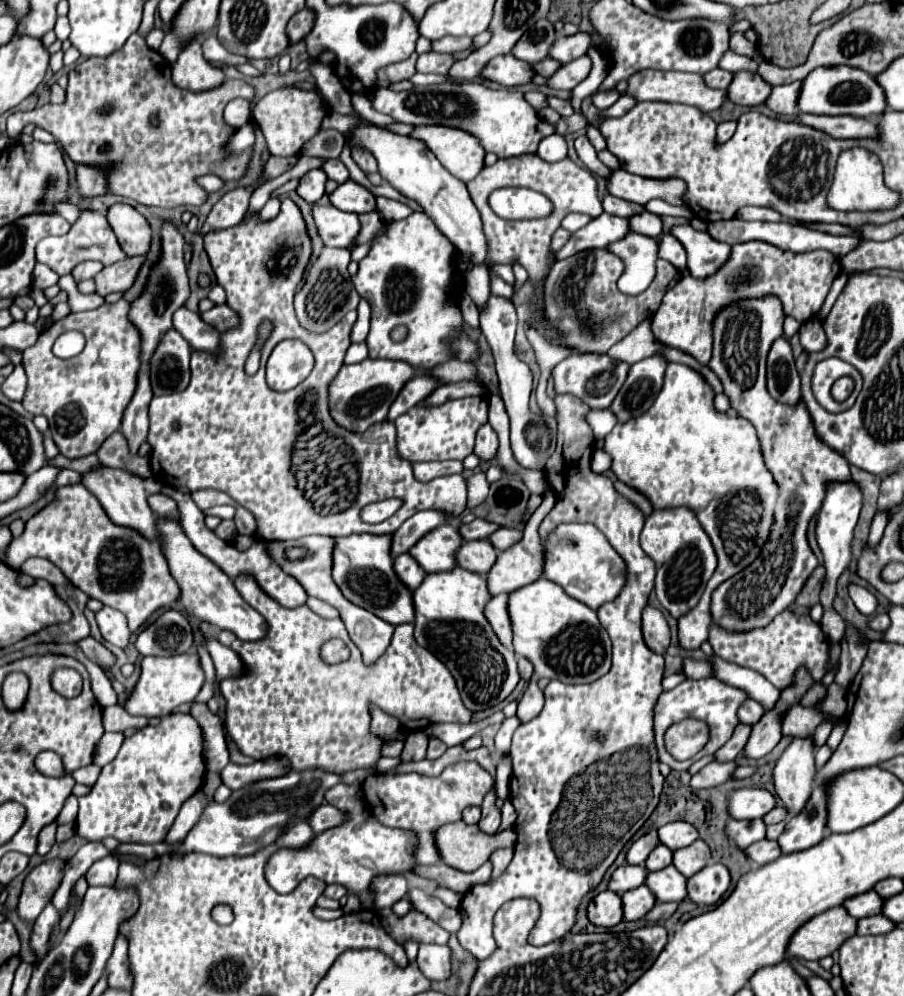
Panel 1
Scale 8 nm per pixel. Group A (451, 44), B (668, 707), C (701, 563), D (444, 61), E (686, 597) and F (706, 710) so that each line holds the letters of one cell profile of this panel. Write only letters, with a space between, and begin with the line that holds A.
A
B F
C E
D

